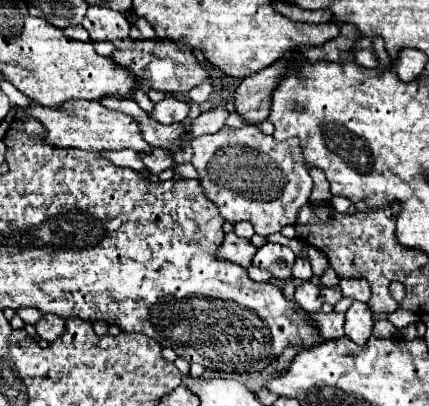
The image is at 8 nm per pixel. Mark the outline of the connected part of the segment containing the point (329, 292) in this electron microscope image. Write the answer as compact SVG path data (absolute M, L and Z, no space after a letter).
M321 286L321 298L335 306L343 298L341 296L341 288L339 286Z

